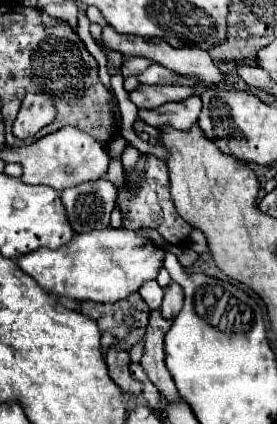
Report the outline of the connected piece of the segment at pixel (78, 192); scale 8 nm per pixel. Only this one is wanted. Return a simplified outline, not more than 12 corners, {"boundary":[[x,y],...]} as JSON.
{"boundary":[[107,179],[63,189],[75,233],[105,229],[117,189]]}

